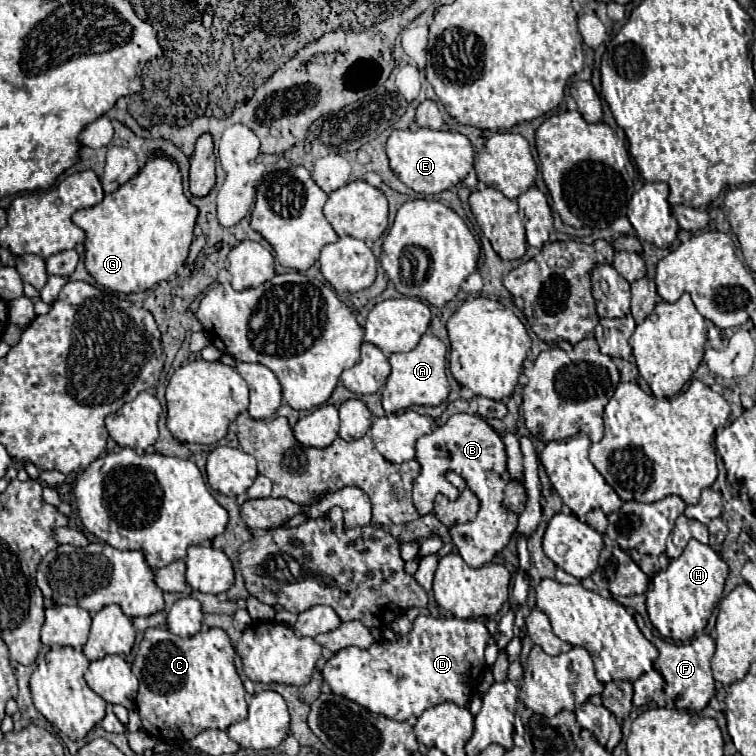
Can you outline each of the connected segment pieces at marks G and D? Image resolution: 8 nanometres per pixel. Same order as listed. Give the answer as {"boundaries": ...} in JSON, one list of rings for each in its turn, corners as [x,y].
{"boundaries":[[[[149,155],[145,167],[117,191],[105,195],[105,199],[93,207],[73,213],[73,223],[87,233],[85,239],[85,267],[97,283],[119,293],[139,293],[151,289],[163,279],[169,279],[185,263],[189,247],[193,243],[193,227],[199,209],[189,201],[183,191],[179,165],[171,157]]],[[[419,615],[413,621],[411,633],[399,637],[399,641],[395,641],[393,645],[387,641],[379,641],[373,643],[369,649],[345,647],[325,661],[321,673],[323,673],[323,681],[331,687],[335,695],[347,697],[373,713],[381,713],[395,721],[405,721],[409,717],[419,717],[425,709],[445,701],[467,705],[471,693],[475,691],[475,681],[479,677],[479,667],[473,661],[481,661],[481,671],[485,669],[483,651],[487,639],[489,639],[489,631],[481,621],[471,621],[471,619],[463,621],[455,617],[437,619],[437,617]]]]}

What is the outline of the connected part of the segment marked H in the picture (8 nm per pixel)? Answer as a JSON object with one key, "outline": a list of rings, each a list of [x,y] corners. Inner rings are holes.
{"outline":[[[691,539],[679,559],[673,559],[665,571],[651,577],[647,591],[647,613],[653,627],[673,641],[689,641],[703,633],[715,605],[723,597],[723,585],[727,579],[725,561],[705,543]]]}

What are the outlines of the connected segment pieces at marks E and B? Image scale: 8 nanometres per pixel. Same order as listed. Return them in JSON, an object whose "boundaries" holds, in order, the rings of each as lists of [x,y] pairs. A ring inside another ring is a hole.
{"boundaries":[[[[425,127],[415,131],[393,131],[387,139],[387,157],[397,179],[413,191],[425,195],[433,195],[457,185],[473,169],[473,145],[465,135],[457,131],[433,131]]],[[[455,413],[449,421],[429,435],[423,435],[417,443],[417,455],[421,469],[425,473],[433,473],[437,477],[445,477],[447,471],[455,471],[467,481],[467,489],[471,489],[479,499],[479,513],[473,521],[463,523],[461,527],[451,527],[451,539],[459,549],[459,555],[471,565],[481,567],[489,563],[511,539],[517,527],[517,515],[507,511],[499,501],[499,491],[503,497],[503,487],[509,479],[507,471],[507,455],[501,435],[487,425],[487,421],[479,415],[471,413]]]]}

